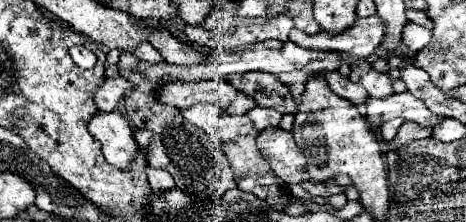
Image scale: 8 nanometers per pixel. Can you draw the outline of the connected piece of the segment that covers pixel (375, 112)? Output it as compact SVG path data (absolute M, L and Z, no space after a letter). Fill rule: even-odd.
M409 91L399 93L399 95L391 95L387 99L371 98L366 102L367 115L366 119L374 126L378 126L383 121L401 117L407 121L415 121L421 127L434 127L439 124L443 115L436 115L425 107L425 103L413 95L409 95Z

